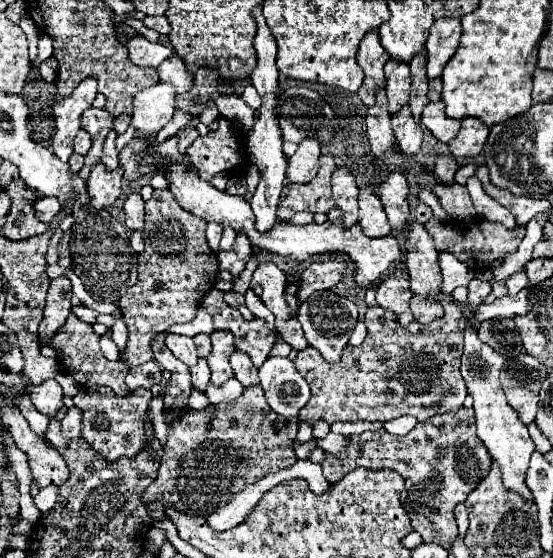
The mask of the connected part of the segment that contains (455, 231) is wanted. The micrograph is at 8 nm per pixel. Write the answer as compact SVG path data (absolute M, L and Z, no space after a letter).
M432 217L425 222L424 226L433 237L437 252L451 252L451 254L455 254L473 272L487 270L491 262L501 260L505 254L515 252L519 248L519 244L521 244L523 236L525 236L525 228L523 226L517 226L515 230L507 230L499 222L489 222L489 220L481 220L481 218L469 220L469 222L455 222L455 220L441 222L441 220Z

